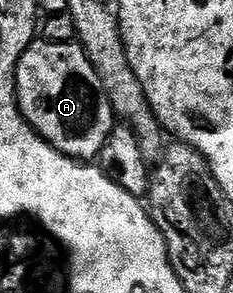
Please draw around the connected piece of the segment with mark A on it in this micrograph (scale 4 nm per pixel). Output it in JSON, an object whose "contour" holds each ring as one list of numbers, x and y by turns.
{"contour":[[37,40,21,56,17,64,17,97,19,111,34,130,57,152,77,162,90,163,98,159,112,130,117,125,117,115,109,96,101,84,101,76,93,68,83,47,75,42,44,42]]}

